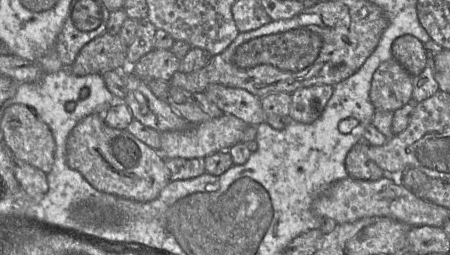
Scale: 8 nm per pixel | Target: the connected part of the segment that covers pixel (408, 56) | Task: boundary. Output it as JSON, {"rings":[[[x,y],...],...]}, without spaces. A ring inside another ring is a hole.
{"rings":[[[402,35],[391,47],[396,60],[412,77],[419,75],[426,66],[427,55],[423,43],[413,35]]]}

